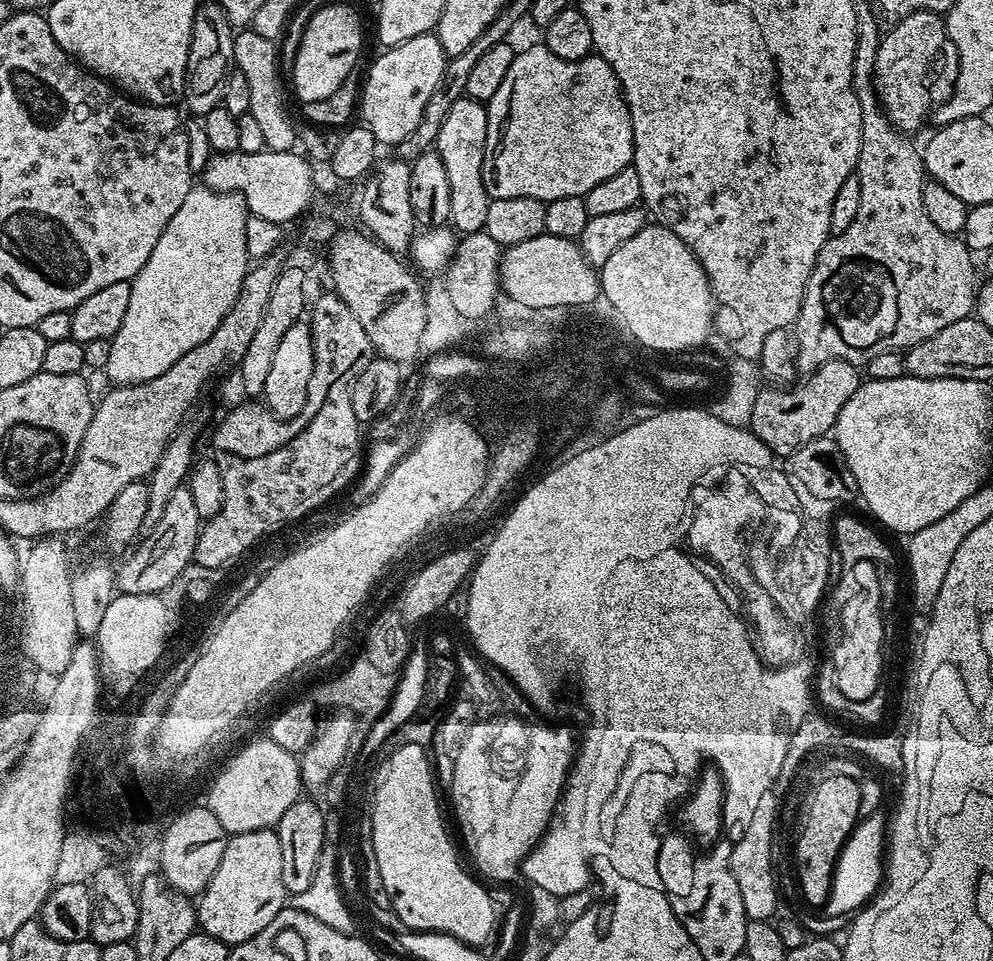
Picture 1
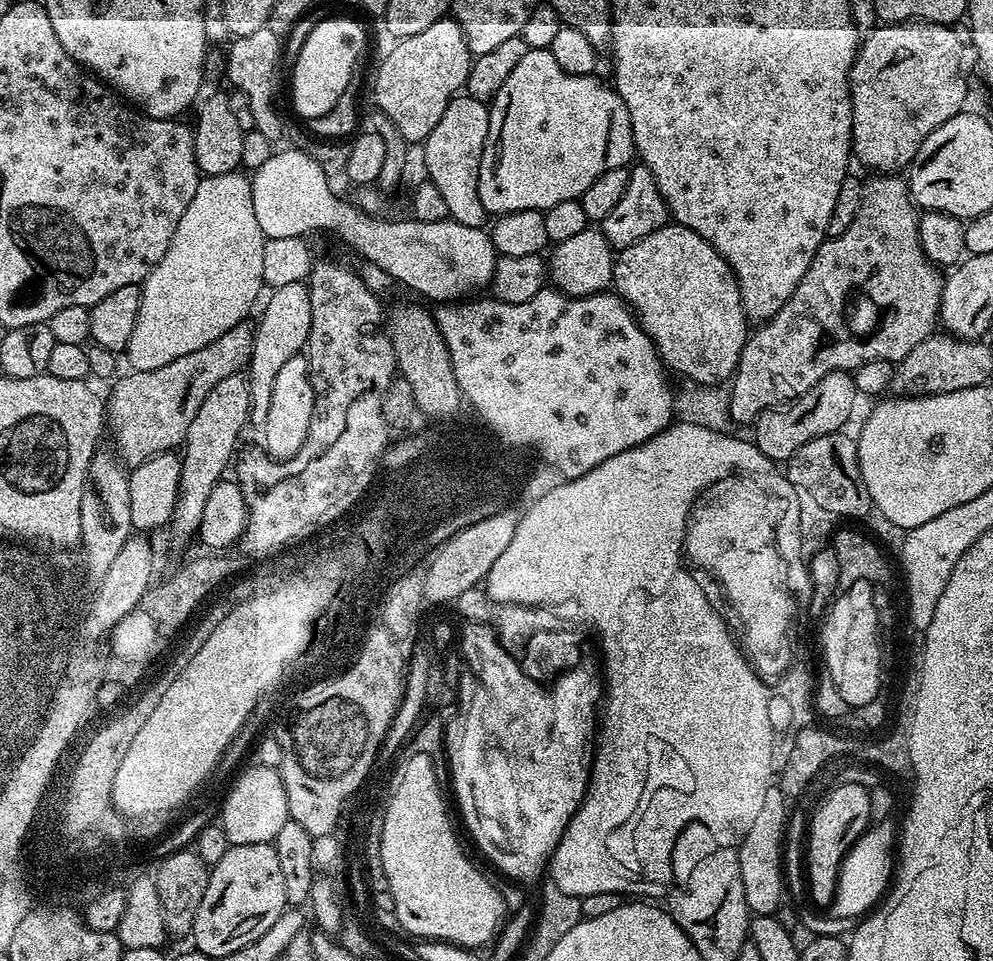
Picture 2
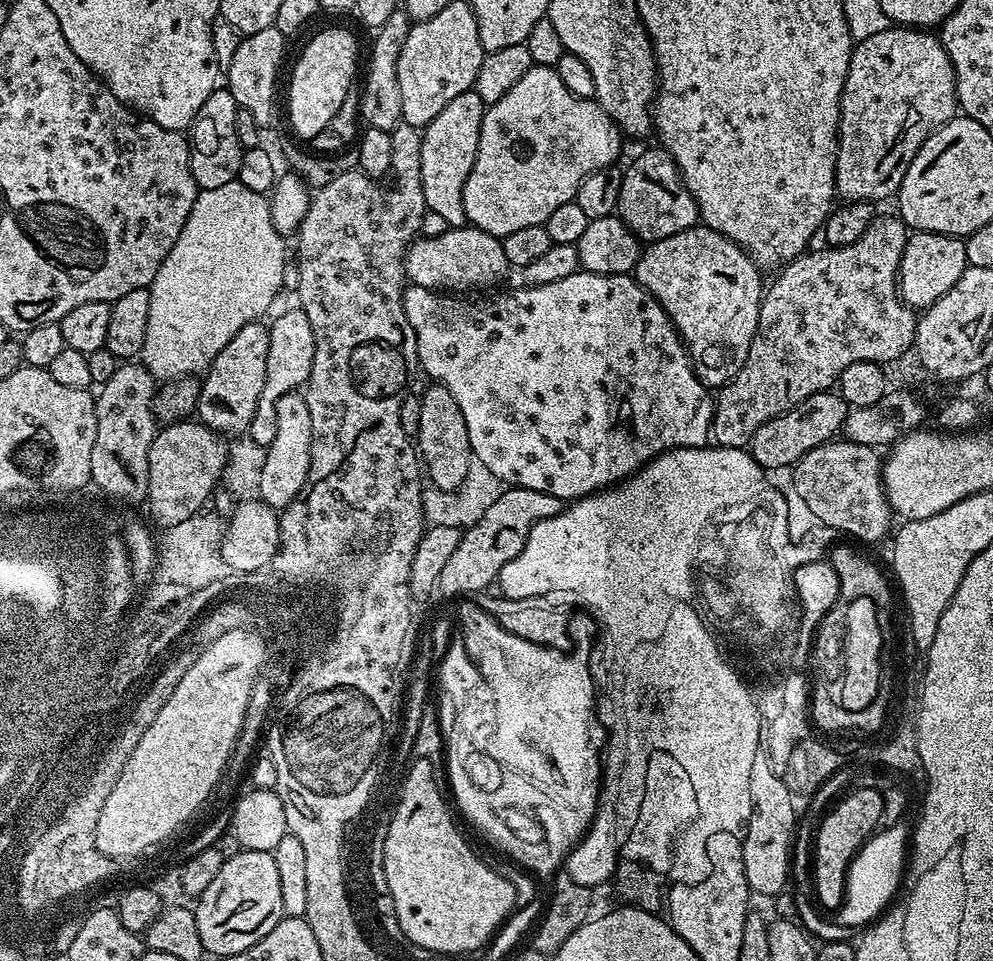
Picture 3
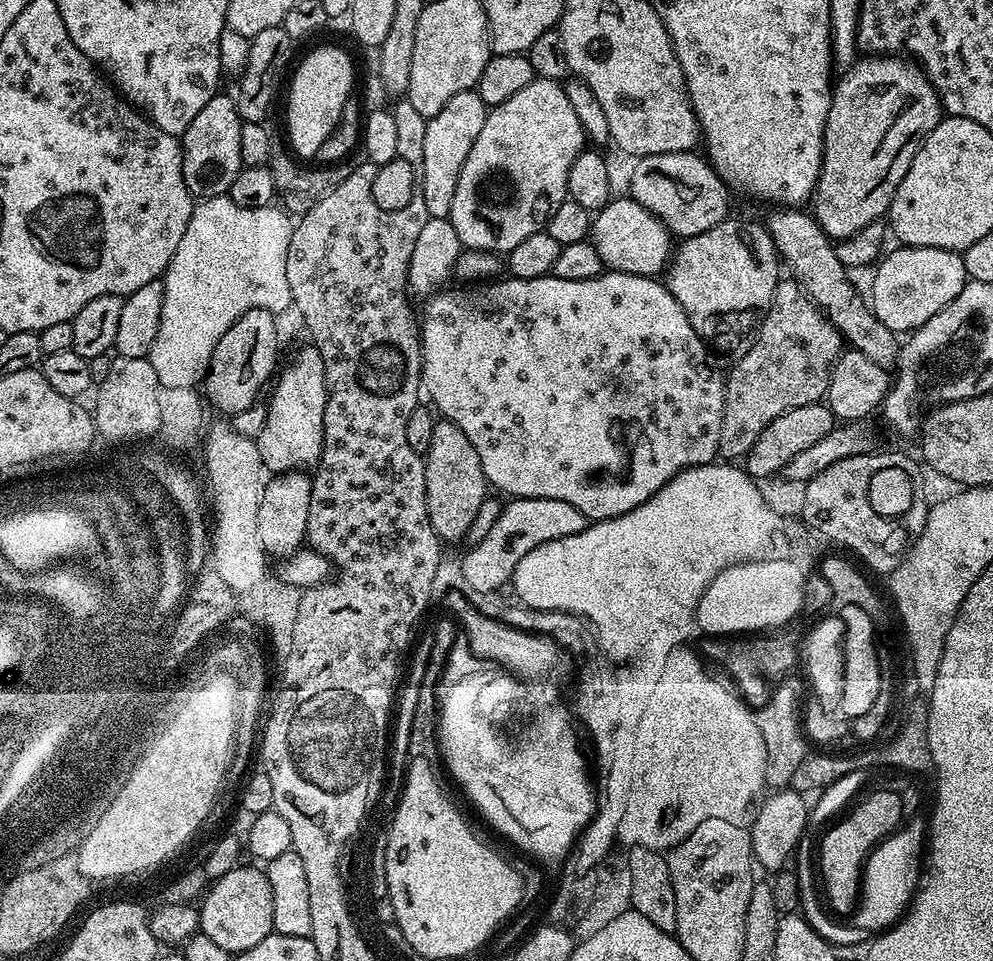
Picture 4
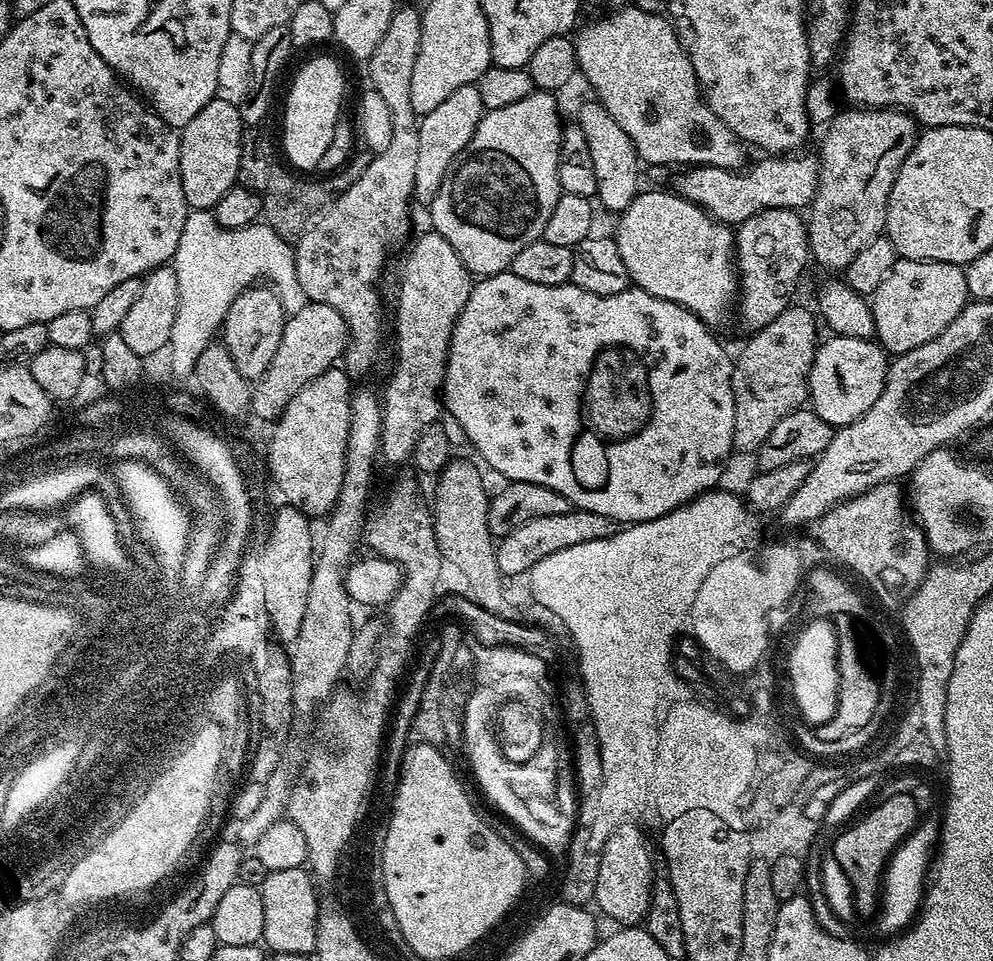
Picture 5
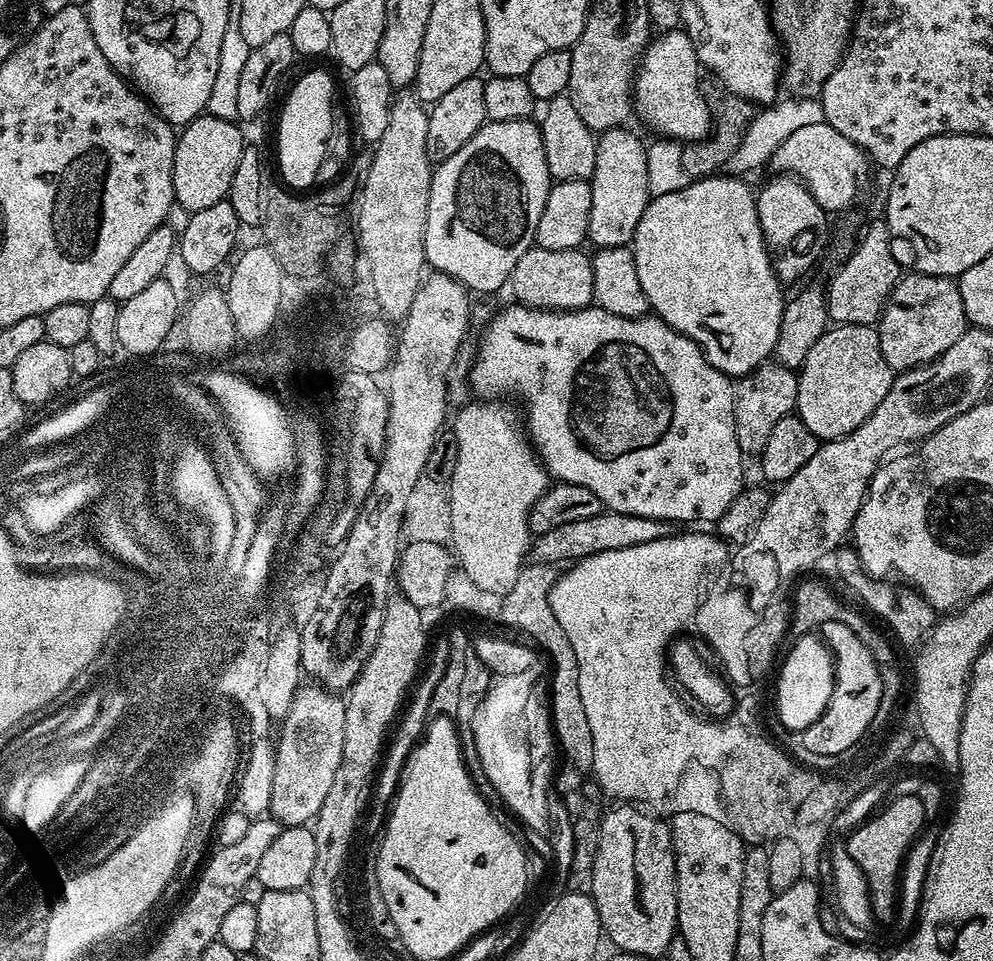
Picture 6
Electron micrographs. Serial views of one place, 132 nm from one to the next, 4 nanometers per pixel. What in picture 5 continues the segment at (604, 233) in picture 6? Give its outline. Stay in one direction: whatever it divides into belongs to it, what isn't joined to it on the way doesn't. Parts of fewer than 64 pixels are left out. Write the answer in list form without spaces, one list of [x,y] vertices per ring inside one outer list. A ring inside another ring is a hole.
[[[589,98],[580,108],[578,123],[582,134],[586,134],[586,143],[594,161],[594,175],[598,177],[598,190],[595,199],[600,200],[599,207],[608,212],[619,214],[627,210],[636,193],[641,191],[642,161],[630,142],[630,134],[618,126],[618,121],[610,115],[610,110],[595,98]],[[641,168],[641,172],[640,172]]]

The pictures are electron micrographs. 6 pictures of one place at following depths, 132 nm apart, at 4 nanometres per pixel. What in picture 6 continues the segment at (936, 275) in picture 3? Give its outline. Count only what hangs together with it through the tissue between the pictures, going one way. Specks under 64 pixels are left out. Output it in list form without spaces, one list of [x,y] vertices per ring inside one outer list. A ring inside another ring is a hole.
[[[921,272],[901,275],[900,281],[889,294],[888,302],[878,321],[882,358],[886,358],[893,373],[908,372],[911,368],[928,364],[946,354],[946,350],[950,350],[950,346],[954,346],[954,342],[958,342],[958,338],[962,338],[962,334],[968,331],[969,327],[966,306],[962,306],[960,286],[953,277],[927,276]]]

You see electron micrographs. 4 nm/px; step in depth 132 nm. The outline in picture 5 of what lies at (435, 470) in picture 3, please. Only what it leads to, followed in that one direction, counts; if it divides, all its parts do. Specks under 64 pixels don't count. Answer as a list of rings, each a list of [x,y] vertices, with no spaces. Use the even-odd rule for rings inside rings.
[[[453,458],[435,477],[436,498],[431,501],[432,529],[438,538],[440,552],[447,563],[458,566],[469,583],[471,599],[499,616],[508,616],[509,608],[501,599],[505,577],[498,570],[497,541],[488,525],[490,488],[484,485],[480,472],[468,460]]]

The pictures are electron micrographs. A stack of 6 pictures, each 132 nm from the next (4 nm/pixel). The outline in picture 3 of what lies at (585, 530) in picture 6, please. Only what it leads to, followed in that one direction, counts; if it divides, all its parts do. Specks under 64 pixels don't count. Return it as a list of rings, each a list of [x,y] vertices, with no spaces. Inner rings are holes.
[[[505,487],[504,493],[494,502],[494,506],[487,510],[486,514],[478,519],[478,522],[474,522],[470,527],[463,529],[458,547],[454,549],[454,554],[450,554],[446,566],[442,566],[438,585],[439,591],[444,591],[448,596],[468,598],[471,597],[468,596],[471,592],[479,594],[491,589],[500,579],[502,566],[506,566],[506,562],[510,562],[510,558],[518,558],[522,546],[526,546],[526,538],[530,534],[530,530],[534,530],[536,523],[558,515],[559,512],[564,511],[565,507],[565,501],[554,498],[554,494],[542,494],[538,490],[526,490],[525,488]]]

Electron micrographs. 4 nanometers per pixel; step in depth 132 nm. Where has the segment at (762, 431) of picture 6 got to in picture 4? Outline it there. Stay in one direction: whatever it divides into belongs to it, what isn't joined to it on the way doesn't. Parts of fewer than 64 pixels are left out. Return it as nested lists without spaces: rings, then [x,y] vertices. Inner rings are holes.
[[[791,278],[781,279],[774,290],[774,298],[766,318],[756,332],[756,341],[744,356],[735,361],[732,373],[727,373],[724,385],[724,413],[722,414],[722,434],[720,435],[719,455],[725,461],[736,462],[747,456],[750,446],[758,442],[758,434],[774,422],[786,410],[818,404],[825,399],[828,379],[832,367],[836,365],[842,351],[842,337],[837,328],[828,321],[820,307],[809,298],[804,289]]]

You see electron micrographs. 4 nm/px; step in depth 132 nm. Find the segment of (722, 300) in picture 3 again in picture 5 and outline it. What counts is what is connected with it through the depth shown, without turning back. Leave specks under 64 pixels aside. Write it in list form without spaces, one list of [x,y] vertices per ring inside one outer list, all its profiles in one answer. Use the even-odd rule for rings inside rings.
[[[763,208],[758,214],[746,218],[734,232],[734,260],[738,265],[738,312],[740,308],[740,324],[745,333],[759,332],[782,310],[789,307],[792,291],[804,272],[804,267],[810,264],[810,249],[808,247],[808,225],[805,217],[799,211],[791,208]]]

